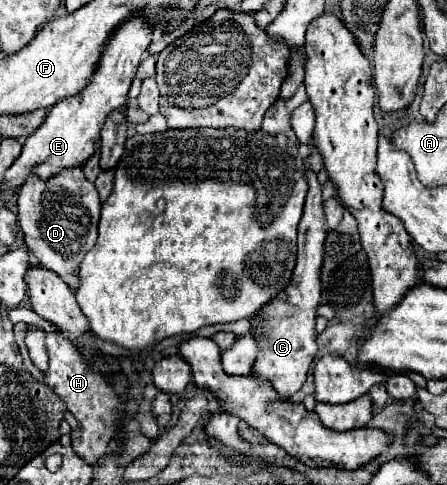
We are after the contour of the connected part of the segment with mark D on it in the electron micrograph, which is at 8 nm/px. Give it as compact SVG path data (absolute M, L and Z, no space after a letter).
M82 165L68 167L50 179L28 175L18 191L18 221L28 249L42 267L60 275L72 291L78 287L78 265L96 243L100 205L98 191L84 177Z

